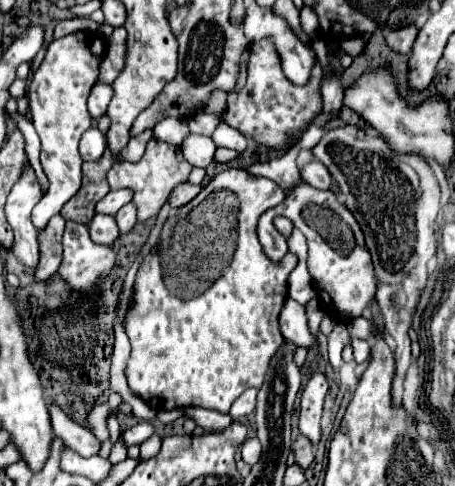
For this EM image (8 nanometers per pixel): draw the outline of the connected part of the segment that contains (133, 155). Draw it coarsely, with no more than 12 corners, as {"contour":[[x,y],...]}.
{"contour":[[145,130],[129,140],[121,150],[121,160],[139,162],[153,130]]}

